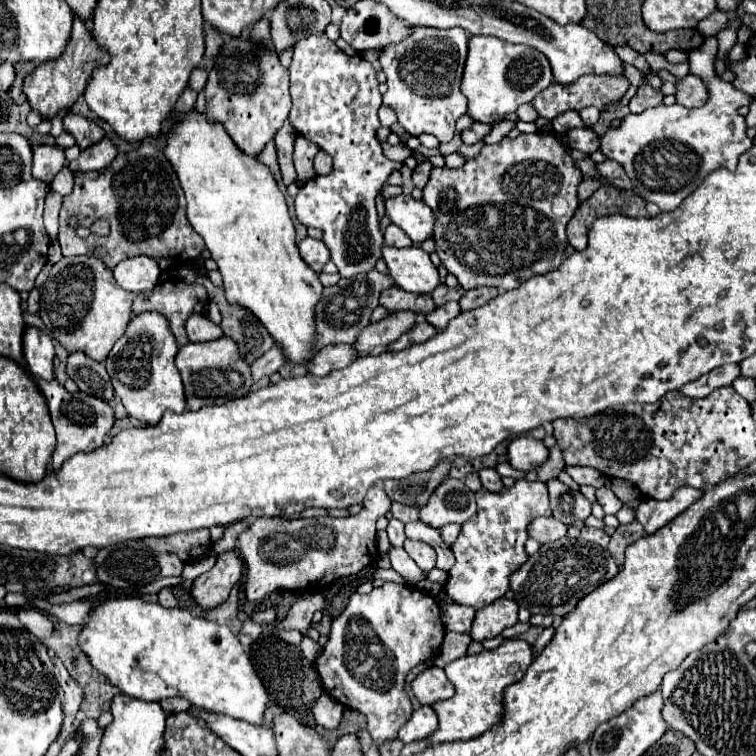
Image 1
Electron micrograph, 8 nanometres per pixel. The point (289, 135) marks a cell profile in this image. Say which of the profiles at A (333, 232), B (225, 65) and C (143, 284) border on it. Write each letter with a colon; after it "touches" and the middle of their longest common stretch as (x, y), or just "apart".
A: touches (293, 126)
B: touches (279, 128)
C: apart

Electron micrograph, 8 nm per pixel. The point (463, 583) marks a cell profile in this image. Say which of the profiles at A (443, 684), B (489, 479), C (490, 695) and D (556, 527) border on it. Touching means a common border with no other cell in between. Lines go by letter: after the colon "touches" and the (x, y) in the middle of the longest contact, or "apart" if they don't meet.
A: apart
B: touches (492, 492)
C: apart
D: touches (534, 520)

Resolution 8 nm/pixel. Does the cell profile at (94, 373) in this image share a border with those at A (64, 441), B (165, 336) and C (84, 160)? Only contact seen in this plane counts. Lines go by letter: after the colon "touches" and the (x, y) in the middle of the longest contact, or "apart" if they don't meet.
A: touches (96, 396)
B: touches (109, 378)
C: apart

